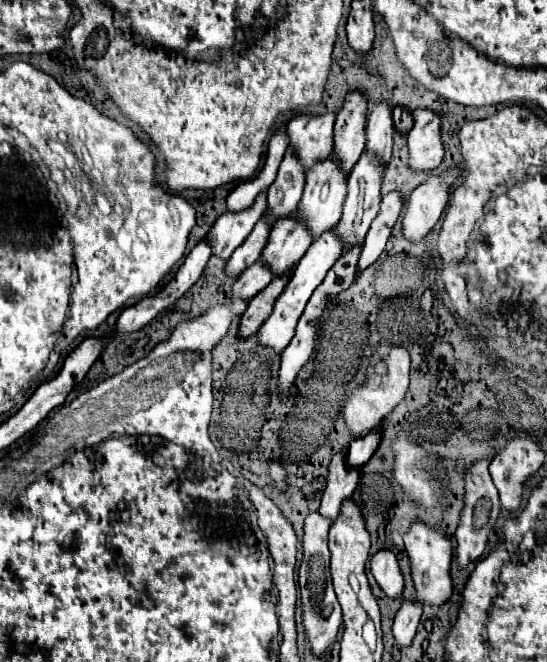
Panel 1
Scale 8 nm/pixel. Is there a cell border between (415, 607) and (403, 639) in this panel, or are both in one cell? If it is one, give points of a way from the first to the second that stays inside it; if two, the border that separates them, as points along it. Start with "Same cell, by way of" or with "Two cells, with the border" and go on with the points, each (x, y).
Same cell, by way of (411, 628)

